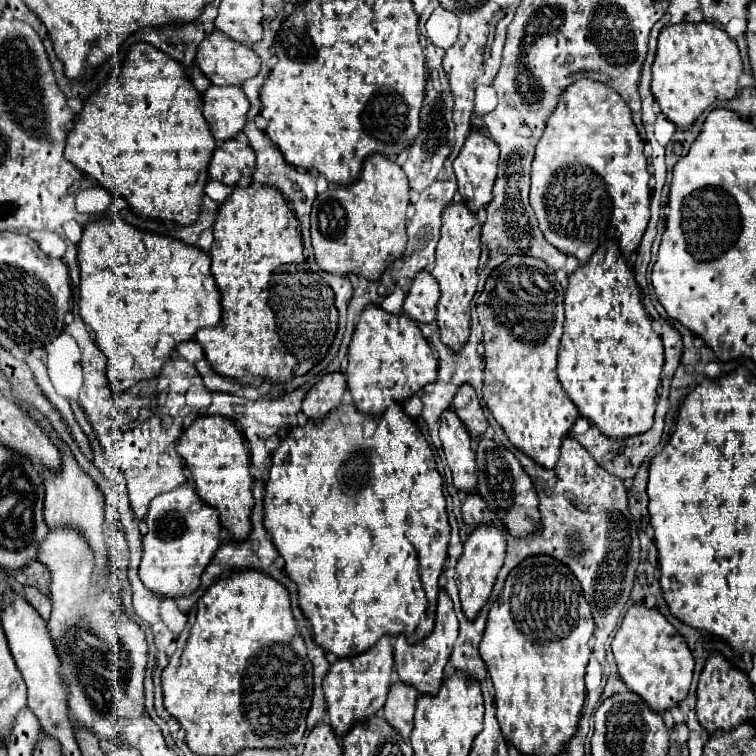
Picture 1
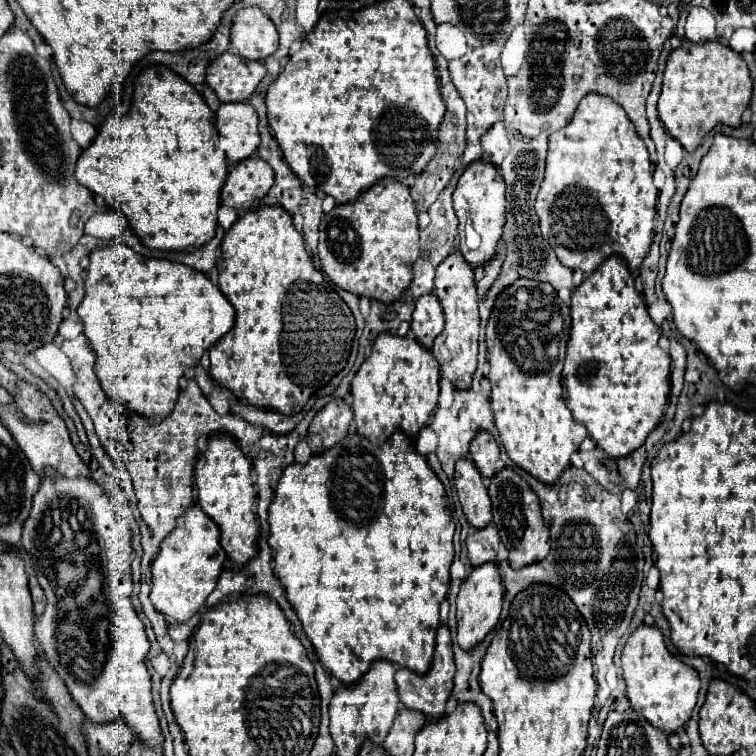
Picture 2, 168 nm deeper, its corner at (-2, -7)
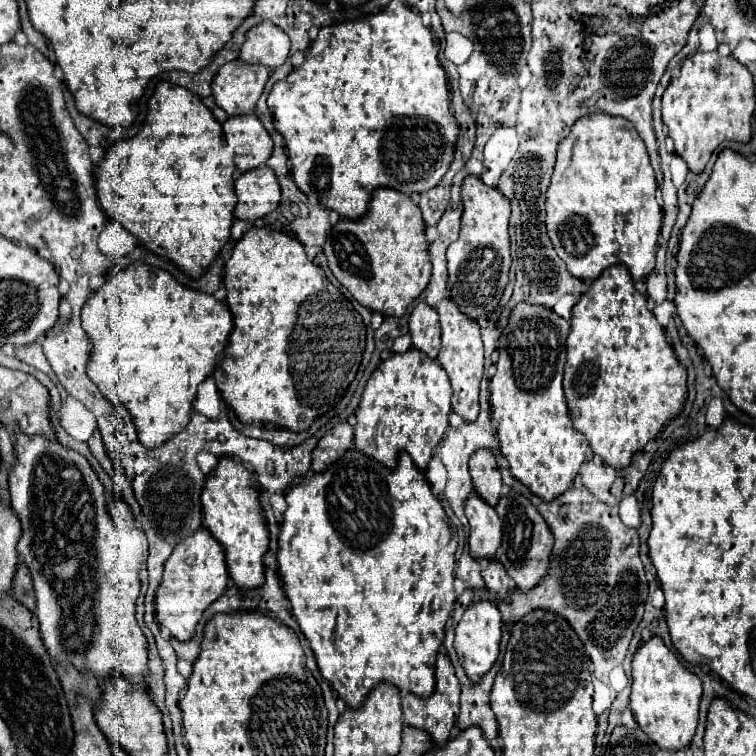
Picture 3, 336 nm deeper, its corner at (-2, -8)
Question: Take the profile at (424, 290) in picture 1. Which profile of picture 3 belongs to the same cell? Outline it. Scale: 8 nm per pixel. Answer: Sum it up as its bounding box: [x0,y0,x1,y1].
[410,301,442,359]

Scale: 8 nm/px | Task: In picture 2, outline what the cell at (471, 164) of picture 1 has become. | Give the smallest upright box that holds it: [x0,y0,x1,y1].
[454,160,506,264]

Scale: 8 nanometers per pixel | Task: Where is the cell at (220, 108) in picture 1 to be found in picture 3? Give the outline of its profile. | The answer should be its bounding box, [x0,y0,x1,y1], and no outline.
[222,113,274,171]

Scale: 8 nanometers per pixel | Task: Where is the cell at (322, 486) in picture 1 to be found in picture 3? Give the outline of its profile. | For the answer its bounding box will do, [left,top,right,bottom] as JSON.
[278,449,458,709]

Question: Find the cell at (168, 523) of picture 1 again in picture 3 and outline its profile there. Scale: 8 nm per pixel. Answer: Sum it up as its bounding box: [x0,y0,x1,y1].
[156,529,228,641]

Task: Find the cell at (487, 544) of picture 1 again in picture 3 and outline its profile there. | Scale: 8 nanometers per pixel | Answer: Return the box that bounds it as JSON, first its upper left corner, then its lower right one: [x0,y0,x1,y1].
[454,601,502,683]

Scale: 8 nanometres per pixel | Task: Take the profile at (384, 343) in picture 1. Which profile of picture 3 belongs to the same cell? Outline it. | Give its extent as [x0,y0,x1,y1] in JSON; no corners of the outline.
[354,349,452,471]

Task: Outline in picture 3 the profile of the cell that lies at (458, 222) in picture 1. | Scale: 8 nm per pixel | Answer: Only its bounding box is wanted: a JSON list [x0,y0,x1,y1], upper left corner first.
[436,299,484,421]

